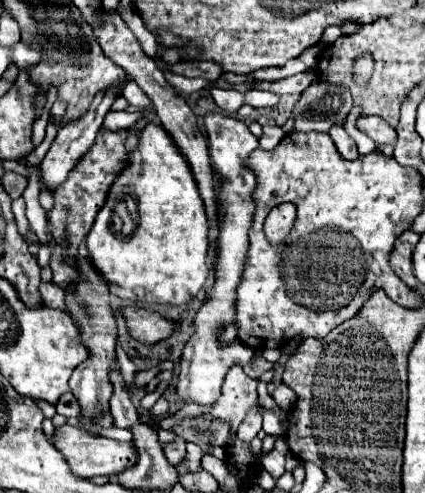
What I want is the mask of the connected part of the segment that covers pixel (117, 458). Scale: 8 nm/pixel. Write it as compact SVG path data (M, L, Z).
M63 425L63 431L55 431L53 433L53 445L57 451L63 453L67 465L71 467L71 471L79 477L95 477L95 475L113 475L113 473L121 473L125 469L129 469L131 465L135 465L137 455L131 447L131 443L119 443L107 437L93 437L91 433L79 429L79 427L71 427L71 425Z

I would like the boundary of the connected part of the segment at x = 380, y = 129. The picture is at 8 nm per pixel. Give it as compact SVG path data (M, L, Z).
M359 117L357 127L371 137L377 145L395 145L397 143L397 133L391 125L387 125L379 117Z

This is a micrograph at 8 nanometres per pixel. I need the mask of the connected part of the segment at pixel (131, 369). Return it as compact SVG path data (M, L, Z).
M117 343L117 359L119 359L119 365L121 365L120 373L123 375L123 379L125 379L125 387L127 389L131 389L131 385L133 385L133 375L135 375L135 365L127 359L127 355L125 355L125 351L121 349L121 345Z

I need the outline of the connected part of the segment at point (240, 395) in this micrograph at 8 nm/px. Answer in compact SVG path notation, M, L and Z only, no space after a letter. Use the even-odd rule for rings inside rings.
M233 367L233 369L231 369L231 373L225 377L223 395L219 397L219 401L217 401L213 407L201 407L197 404L186 403L178 412L173 413L173 415L169 415L169 417L165 417L165 419L161 419L161 421L159 421L159 426L162 429L169 430L174 425L177 425L184 417L196 419L198 423L203 424L199 427L203 427L204 423L208 423L208 421L211 421L212 419L223 419L223 421L227 421L227 423L229 423L229 429L231 429L231 433L235 435L237 427L243 423L243 417L245 417L247 409L257 409L257 413L263 413L263 409L259 407L259 401L257 401L257 387L259 387L259 383L261 383L261 381L268 383L272 379L272 370L267 371L261 379L251 379L251 377L247 377L247 375L243 373L243 369L241 369L241 367Z

